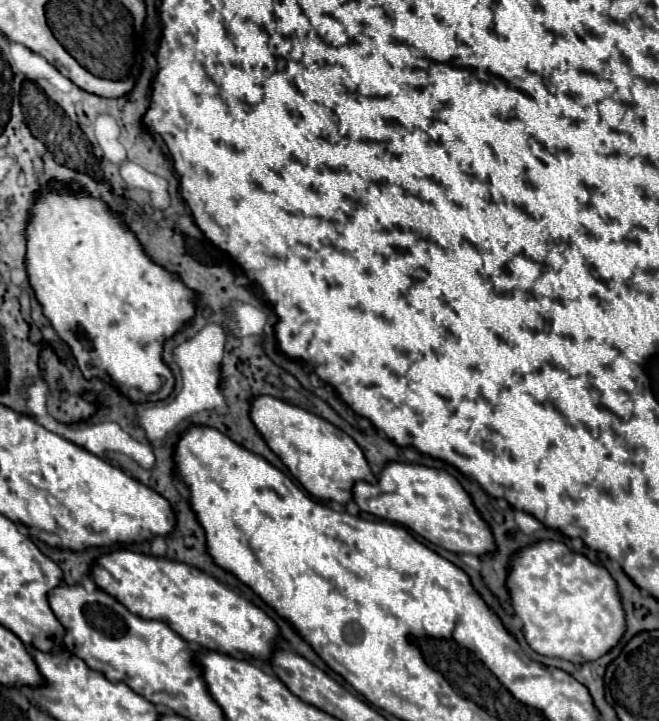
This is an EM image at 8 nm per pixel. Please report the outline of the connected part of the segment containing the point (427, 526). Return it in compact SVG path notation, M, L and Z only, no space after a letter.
M389 463L379 473L379 481L375 485L365 481L355 483L353 499L361 511L389 523L399 523L447 551L469 553L477 557L495 551L491 527L475 509L469 493L461 487L461 483L443 469Z

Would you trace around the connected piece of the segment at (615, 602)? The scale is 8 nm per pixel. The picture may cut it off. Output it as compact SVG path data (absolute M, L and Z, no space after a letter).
M539 541L529 545L517 553L511 563L511 573L507 577L507 587L511 593L511 603L515 615L523 621L525 639L533 651L547 657L567 659L571 663L597 661L605 653L609 653L621 641L627 623L625 611L621 605L621 597L617 591L615 579L601 565L591 563L587 557L573 553L565 547L565 543L557 541Z

